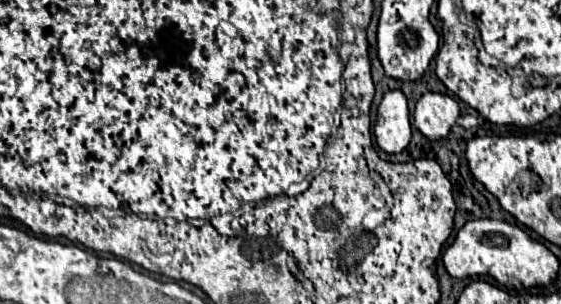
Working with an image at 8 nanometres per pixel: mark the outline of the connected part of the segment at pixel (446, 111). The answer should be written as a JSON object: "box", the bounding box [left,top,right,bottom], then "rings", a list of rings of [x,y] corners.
{"box":[414,93,460,139],"rings":[[[424,93],[414,109],[414,125],[428,139],[442,139],[450,133],[460,115],[458,101],[444,93]]]}

